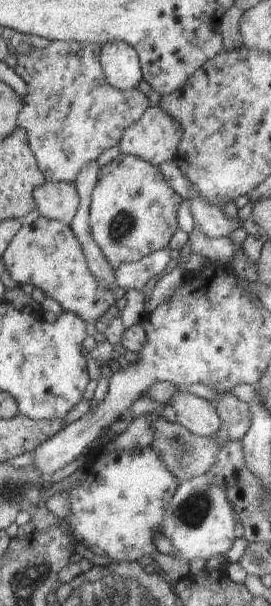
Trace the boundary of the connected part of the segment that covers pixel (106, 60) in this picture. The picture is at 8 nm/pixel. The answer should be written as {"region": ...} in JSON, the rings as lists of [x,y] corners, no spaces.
{"region":[[[120,40],[108,42],[102,46],[100,63],[112,87],[122,91],[138,89],[143,73],[134,47]]]}

